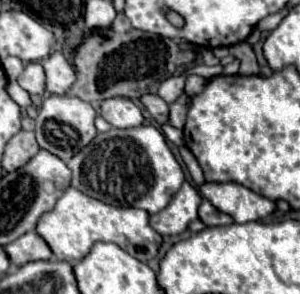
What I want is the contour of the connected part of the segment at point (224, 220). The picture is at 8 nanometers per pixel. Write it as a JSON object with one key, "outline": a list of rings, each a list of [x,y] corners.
{"outline":[[[208,199],[202,201],[202,205],[200,205],[200,209],[198,209],[198,217],[200,217],[200,221],[202,221],[204,225],[208,225],[208,227],[212,227],[212,225],[232,225],[232,223],[234,223],[234,219],[232,219],[230,215],[218,211]]]}

